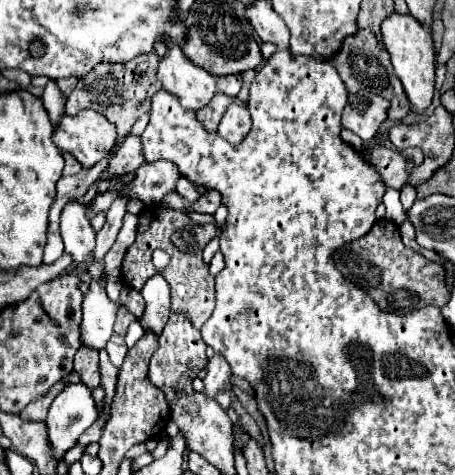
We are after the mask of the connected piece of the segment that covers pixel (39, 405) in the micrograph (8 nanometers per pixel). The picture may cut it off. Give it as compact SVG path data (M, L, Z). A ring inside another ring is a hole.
M61 380L61 382L57 382L53 388L51 388L51 392L47 394L47 396L43 396L43 398L39 398L39 400L35 400L35 402L31 402L19 416L23 418L23 420L37 420L37 422L45 422L47 420L47 412L49 412L49 404L55 400L55 396L57 396L57 392L61 392L61 388L65 388L65 380Z

